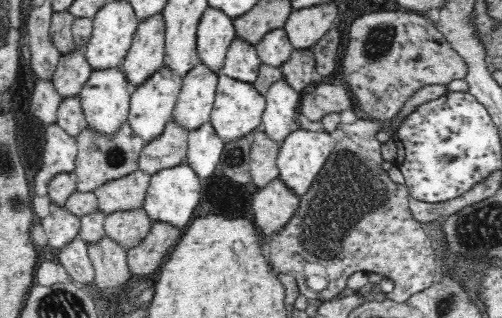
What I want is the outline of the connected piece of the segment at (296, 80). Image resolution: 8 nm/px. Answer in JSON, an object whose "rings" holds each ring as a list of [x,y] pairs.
{"rings":[[[310,48],[293,49],[291,57],[280,68],[287,83],[300,93],[311,83],[321,84],[323,79],[317,71],[315,56]]]}

